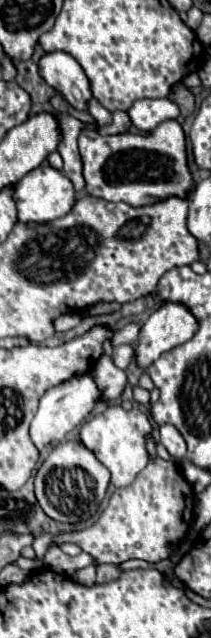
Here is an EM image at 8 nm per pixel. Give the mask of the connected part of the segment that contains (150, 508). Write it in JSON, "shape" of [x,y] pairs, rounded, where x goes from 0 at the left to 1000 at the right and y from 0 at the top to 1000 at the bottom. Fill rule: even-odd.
{"shape":[[[758,716],[711,719],[701,732],[645,748],[626,760],[588,766],[550,766],[550,773],[521,779],[512,795],[427,829],[389,829],[351,835],[275,835],[275,839],[190,839],[152,851],[171,864],[171,876],[152,879],[95,873],[76,886],[123,895],[180,892],[218,867],[218,857],[246,848],[265,851],[341,848],[379,854],[389,864],[445,873],[455,879],[445,886],[483,886],[483,882],[569,886],[616,876],[682,876],[701,882],[749,882],[768,876],[796,876],[815,851],[863,848],[882,842],[910,820],[910,807],[919,807],[919,770],[891,760],[863,735],[806,723],[768,723]]]}

